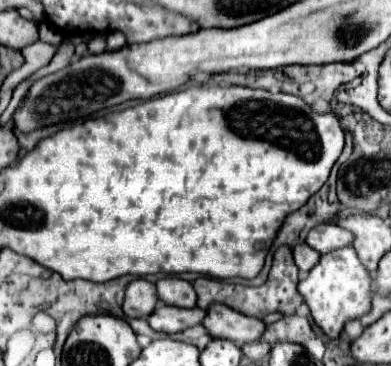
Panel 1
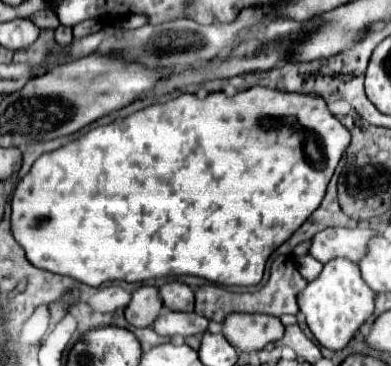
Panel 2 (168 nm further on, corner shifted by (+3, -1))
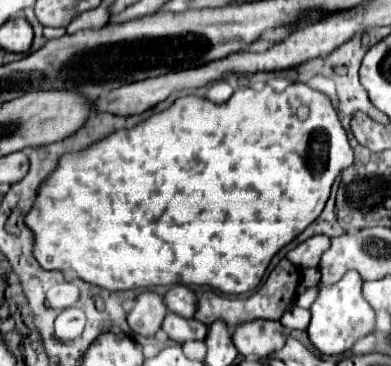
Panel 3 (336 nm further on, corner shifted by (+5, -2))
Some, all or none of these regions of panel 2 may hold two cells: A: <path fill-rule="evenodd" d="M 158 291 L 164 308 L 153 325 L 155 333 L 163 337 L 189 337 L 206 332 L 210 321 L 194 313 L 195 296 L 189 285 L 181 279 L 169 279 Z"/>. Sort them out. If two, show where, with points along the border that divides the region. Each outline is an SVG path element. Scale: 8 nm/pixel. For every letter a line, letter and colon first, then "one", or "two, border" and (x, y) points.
A: two, border (164, 308), (179, 311), (193, 312)

